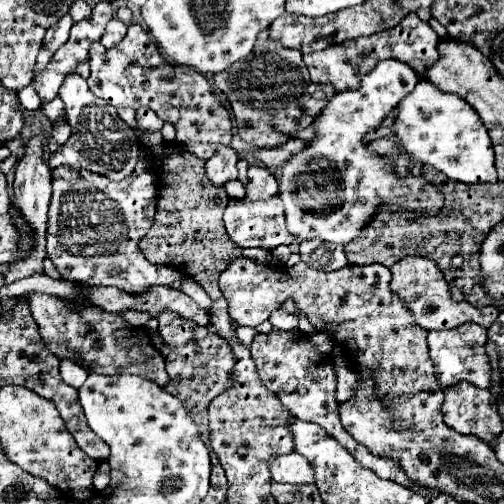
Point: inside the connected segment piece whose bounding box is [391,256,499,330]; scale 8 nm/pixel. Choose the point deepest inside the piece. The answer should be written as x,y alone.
419,281

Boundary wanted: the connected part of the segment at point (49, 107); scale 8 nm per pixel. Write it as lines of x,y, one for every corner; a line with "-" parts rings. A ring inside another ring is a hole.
57,96
55,100
51,100
51,102
43,102
43,104
41,104
41,110
45,112
45,116
47,116
49,120
65,118
65,108
63,108
63,102
61,102
59,96

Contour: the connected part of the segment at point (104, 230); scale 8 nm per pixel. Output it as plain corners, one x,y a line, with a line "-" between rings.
145,150
139,152
141,158
131,176
121,182
111,182
95,172
87,170
71,170
67,166
59,166
51,172
53,196
49,204
49,220
47,220
47,256
57,266
63,280
97,284
97,286
117,286
129,294
141,294
153,284
163,284
171,288
179,288
181,272
169,266
157,266
145,260
139,252
137,242
151,228
155,206
157,206
157,176
151,170
149,154

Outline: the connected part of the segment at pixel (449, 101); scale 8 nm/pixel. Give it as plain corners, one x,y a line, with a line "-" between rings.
421,80
415,90
399,104
397,112
399,118
393,124
395,136
411,156
463,184
495,184
499,180
491,138
475,108
461,96
441,92
429,80

